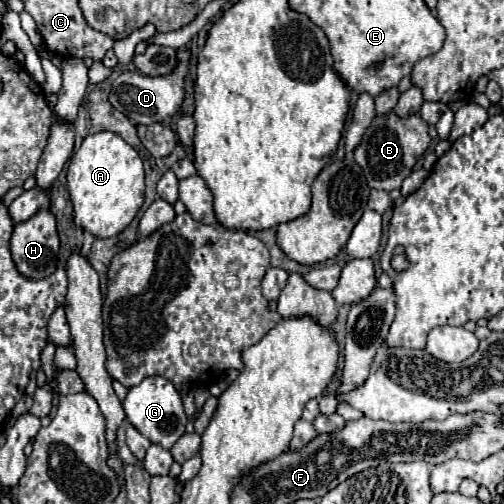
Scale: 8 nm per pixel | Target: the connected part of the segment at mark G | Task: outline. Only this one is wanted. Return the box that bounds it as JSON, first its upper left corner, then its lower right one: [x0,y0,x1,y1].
[121,376,187,450]

